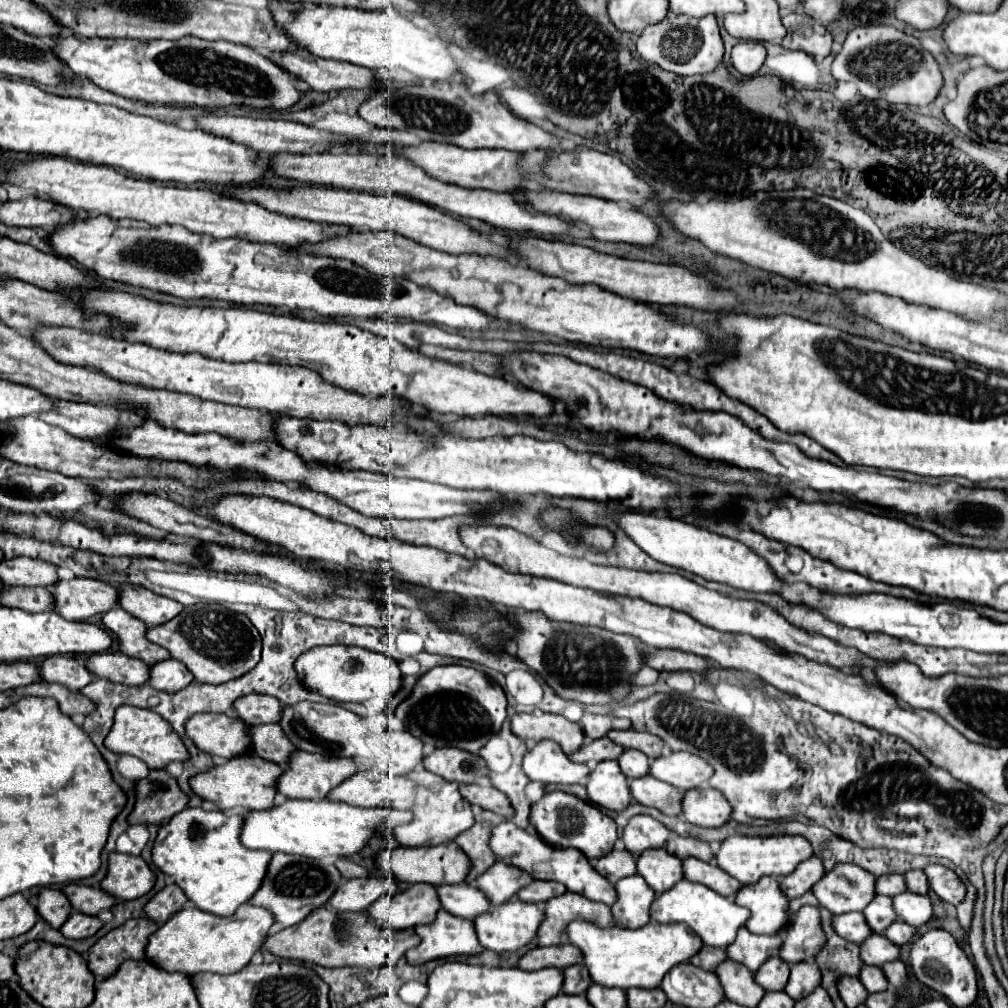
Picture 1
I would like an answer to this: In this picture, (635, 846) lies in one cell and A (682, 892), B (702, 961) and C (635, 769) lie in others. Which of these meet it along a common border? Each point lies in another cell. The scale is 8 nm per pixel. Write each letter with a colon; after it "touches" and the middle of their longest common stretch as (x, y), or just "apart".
A: apart
B: apart
C: apart

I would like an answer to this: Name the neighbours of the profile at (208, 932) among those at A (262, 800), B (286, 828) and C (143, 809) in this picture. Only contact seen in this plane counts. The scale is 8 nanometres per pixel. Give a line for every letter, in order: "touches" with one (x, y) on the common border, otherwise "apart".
A: apart
B: apart
C: apart

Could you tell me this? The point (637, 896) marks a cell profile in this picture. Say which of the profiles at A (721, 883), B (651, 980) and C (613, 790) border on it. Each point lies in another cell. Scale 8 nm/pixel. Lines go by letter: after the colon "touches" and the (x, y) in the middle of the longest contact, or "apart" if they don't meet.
A: apart
B: touches (630, 928)
C: apart

